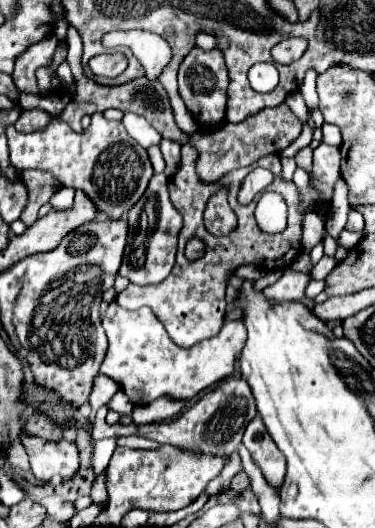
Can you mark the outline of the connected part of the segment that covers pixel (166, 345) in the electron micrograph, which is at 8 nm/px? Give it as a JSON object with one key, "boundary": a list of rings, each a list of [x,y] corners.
{"boundary":[[[115,301],[109,303],[101,321],[109,339],[109,349],[101,363],[101,373],[119,383],[135,405],[149,405],[159,397],[171,397],[175,401],[193,399],[199,391],[233,373],[235,359],[243,349],[243,339],[247,339],[245,327],[231,321],[223,325],[219,335],[197,343],[191,349],[183,349],[171,341],[165,327],[149,307],[127,311],[121,309]]]}

